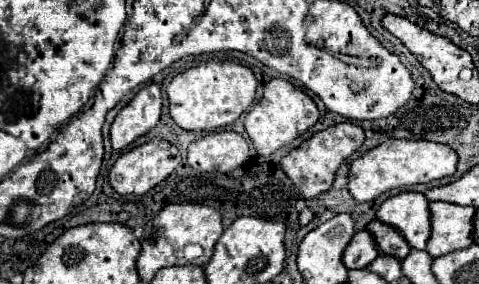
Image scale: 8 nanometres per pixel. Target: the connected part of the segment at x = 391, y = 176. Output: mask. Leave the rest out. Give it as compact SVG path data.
M395 139L395 141L385 141L377 145L375 149L367 151L359 159L351 163L349 169L349 191L355 201L365 203L373 201L385 191L407 187L407 185L417 185L417 183L429 183L441 177L449 177L457 169L457 153L435 141L407 141L407 139Z

